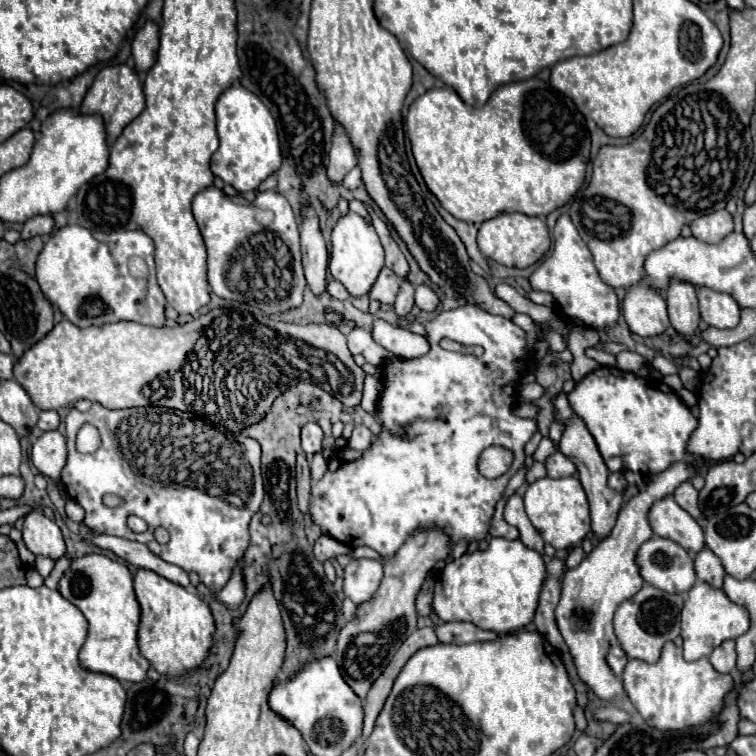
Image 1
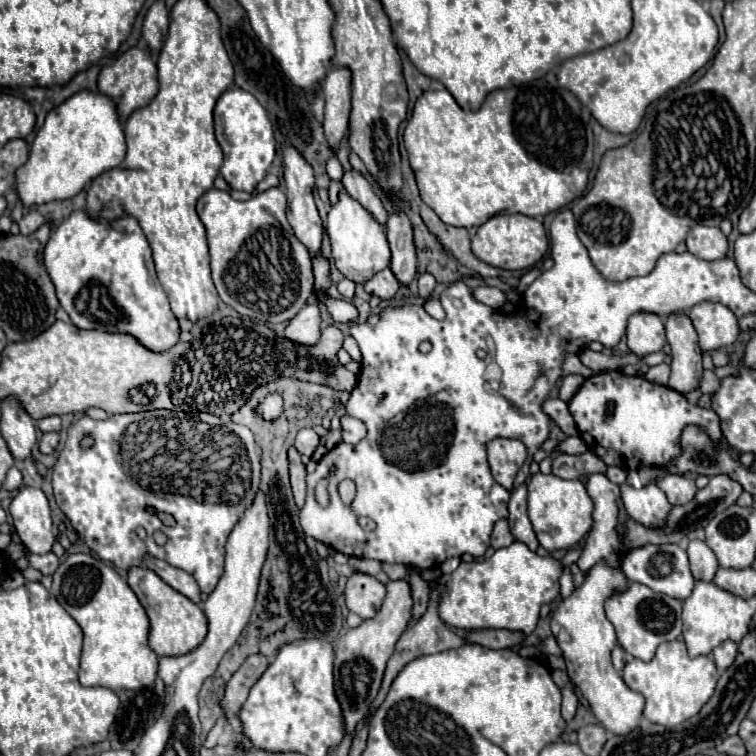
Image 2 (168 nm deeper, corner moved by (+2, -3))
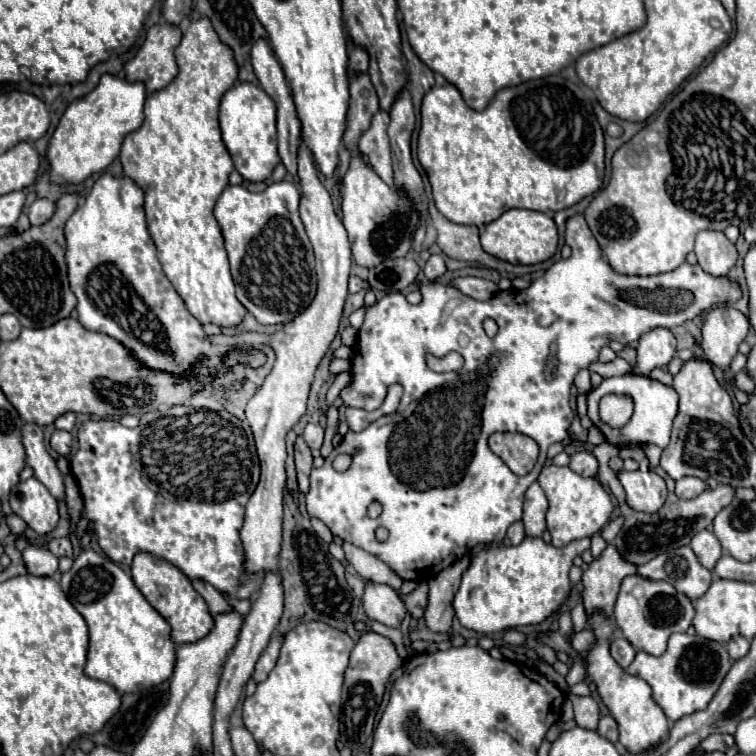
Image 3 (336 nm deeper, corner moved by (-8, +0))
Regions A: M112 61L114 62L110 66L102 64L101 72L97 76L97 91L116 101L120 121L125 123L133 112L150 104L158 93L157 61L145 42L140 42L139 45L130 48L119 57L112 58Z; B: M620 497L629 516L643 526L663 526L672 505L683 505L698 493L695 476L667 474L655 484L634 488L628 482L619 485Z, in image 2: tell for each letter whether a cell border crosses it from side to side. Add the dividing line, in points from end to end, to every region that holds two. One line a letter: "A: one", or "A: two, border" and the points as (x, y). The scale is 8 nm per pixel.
A: one
B: two, border (655, 483), (664, 494), (671, 505)

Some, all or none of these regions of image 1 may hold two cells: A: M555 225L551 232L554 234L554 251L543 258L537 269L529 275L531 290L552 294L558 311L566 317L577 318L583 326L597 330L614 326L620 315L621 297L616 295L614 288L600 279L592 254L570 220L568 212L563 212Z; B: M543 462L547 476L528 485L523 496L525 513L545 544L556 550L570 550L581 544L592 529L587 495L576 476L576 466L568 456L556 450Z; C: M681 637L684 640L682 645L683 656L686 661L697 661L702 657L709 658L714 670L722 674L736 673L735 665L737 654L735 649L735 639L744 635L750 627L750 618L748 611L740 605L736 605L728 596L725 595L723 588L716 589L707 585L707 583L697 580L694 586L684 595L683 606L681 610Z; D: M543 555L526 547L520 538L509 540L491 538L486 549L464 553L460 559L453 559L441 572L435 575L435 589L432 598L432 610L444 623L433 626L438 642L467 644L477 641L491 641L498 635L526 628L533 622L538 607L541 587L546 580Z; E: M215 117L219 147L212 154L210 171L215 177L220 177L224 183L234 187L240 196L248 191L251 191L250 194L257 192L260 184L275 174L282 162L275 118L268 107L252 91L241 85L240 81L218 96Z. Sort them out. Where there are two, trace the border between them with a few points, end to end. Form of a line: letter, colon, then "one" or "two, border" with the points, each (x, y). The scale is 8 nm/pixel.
A: one
B: two, border (575, 475), (560, 478), (546, 476)
C: two, border (734, 640), (724, 640), (711, 651), (709, 657)
D: two, border (444, 622), (451, 620), (467, 621), (480, 628), (493, 630), (498, 634)
E: one

